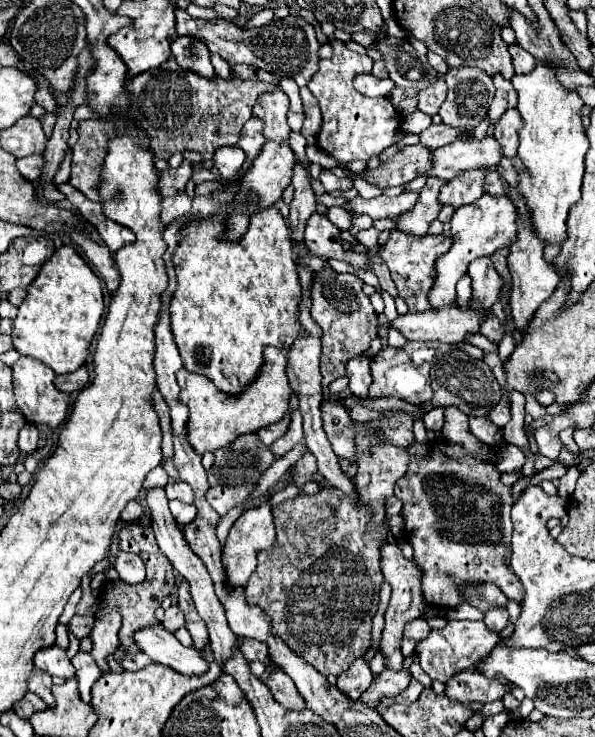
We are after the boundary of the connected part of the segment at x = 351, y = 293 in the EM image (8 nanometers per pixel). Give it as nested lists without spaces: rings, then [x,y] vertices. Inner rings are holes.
[[[323,269],[313,273],[313,283],[309,287],[311,297],[311,315],[313,321],[321,327],[321,375],[323,387],[329,387],[331,381],[345,375],[347,361],[365,353],[371,341],[377,337],[377,313],[363,293],[363,281],[353,273],[335,273],[333,269]]]

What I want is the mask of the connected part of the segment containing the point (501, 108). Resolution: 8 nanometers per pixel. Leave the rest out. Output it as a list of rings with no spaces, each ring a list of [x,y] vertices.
[[[495,75],[493,83],[495,83],[497,91],[495,91],[491,107],[487,111],[487,117],[489,117],[491,125],[495,125],[507,109],[513,109],[517,105],[517,93],[515,93],[511,81],[505,81],[501,75]]]

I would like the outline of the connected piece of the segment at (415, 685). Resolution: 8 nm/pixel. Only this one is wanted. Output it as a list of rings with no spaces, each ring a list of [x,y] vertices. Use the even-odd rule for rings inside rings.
[[[411,679],[411,681],[409,681],[409,687],[407,687],[401,695],[397,695],[397,697],[393,697],[393,699],[381,699],[381,703],[383,703],[383,705],[393,705],[393,703],[413,703],[413,701],[421,695],[421,691],[423,691],[423,685],[421,685],[417,679]]]

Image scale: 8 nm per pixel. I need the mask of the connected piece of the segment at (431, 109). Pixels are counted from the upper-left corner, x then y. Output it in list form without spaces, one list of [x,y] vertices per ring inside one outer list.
[[[439,77],[437,83],[433,83],[429,89],[419,91],[419,107],[417,109],[431,117],[439,111],[441,103],[445,101],[445,95],[447,95],[447,85],[445,85],[445,79]]]

